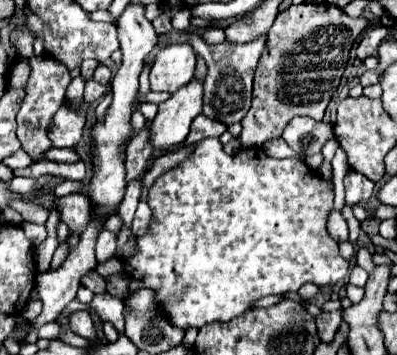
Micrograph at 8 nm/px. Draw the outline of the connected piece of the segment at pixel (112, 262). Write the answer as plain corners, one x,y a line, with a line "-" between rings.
113,257
104,264
98,264
96,271
104,278
116,273
117,270
122,270
123,263
117,258

